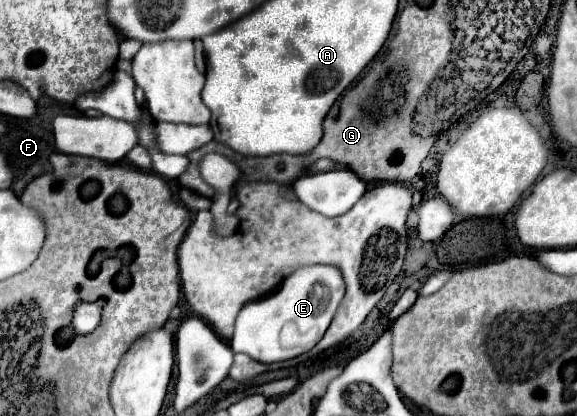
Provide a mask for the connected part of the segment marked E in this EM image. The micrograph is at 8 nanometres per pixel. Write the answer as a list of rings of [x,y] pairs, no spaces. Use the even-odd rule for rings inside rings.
[[[327,265],[301,267],[283,281],[277,293],[251,301],[239,311],[231,349],[235,353],[247,353],[259,363],[277,363],[299,357],[321,341],[343,295],[345,283],[339,269]]]

